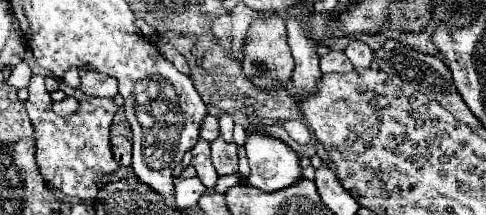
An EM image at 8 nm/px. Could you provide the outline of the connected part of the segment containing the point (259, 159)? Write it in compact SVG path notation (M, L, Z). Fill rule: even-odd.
M248 131L244 147L250 163L248 183L252 187L276 191L292 185L302 175L296 151L272 135Z

